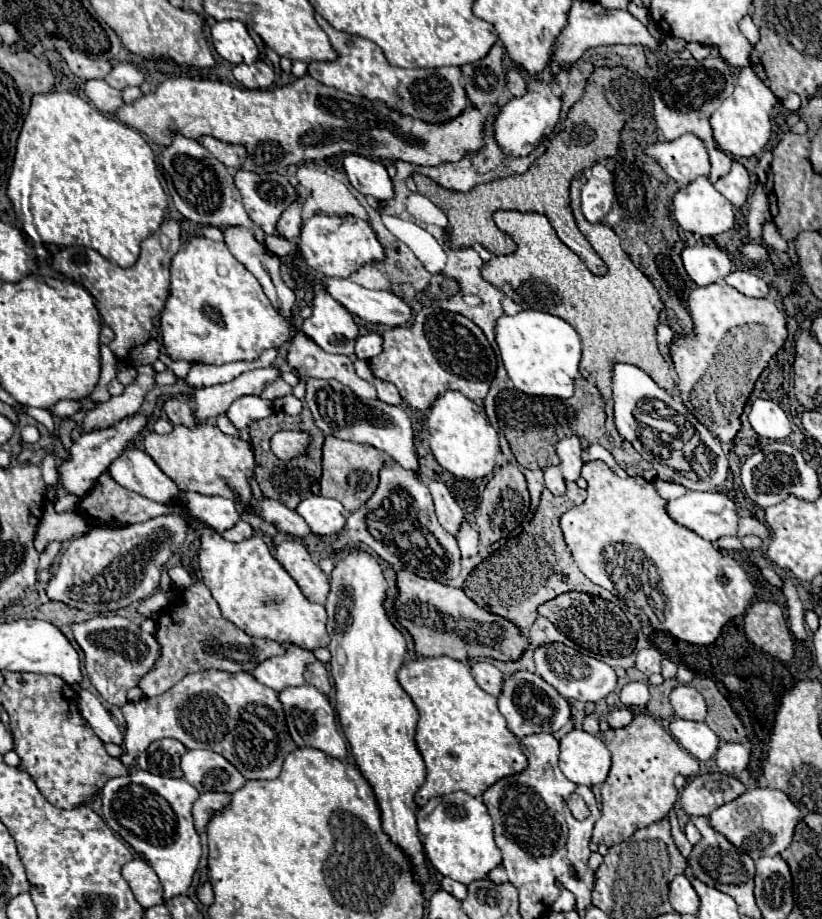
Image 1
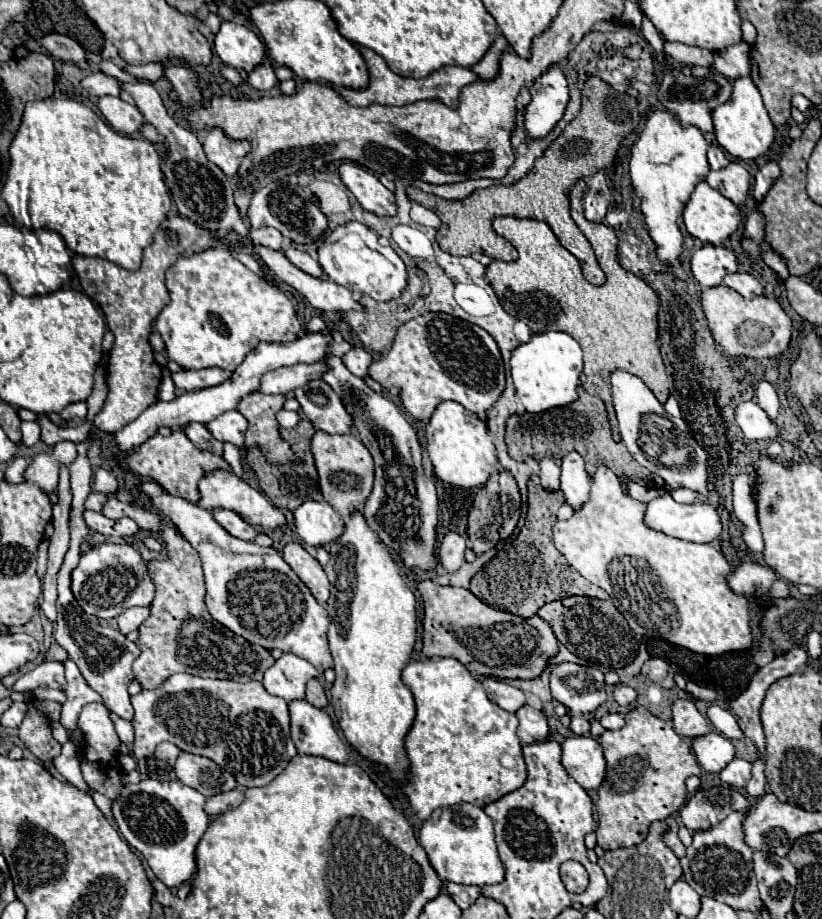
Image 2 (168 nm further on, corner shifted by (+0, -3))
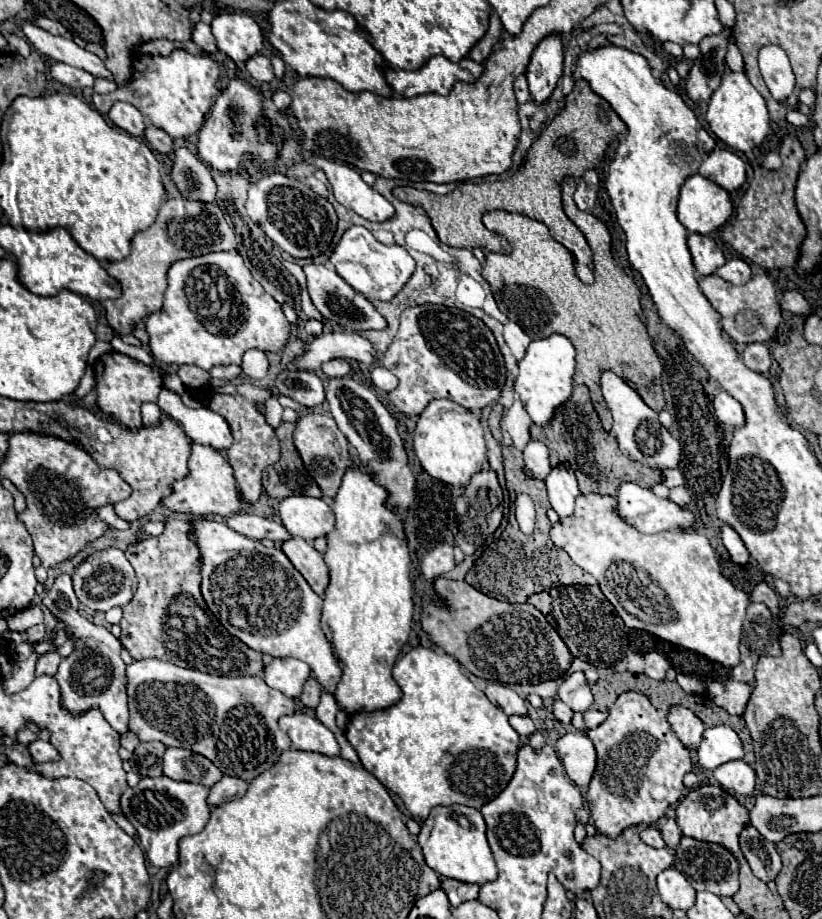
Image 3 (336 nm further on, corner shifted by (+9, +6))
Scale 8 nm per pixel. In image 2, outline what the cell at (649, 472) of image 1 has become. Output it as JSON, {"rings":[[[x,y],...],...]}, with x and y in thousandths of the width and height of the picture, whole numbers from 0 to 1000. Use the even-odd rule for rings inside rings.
{"rings":[[[708,421],[703,423],[703,430],[706,432],[696,441],[689,441],[689,458],[686,458],[684,443],[669,445],[667,449],[657,449],[657,452],[647,452],[647,449],[623,452],[618,456],[618,467],[616,467],[616,484],[618,484],[620,497],[628,502],[640,502],[640,497],[652,497],[655,502],[662,497],[669,497],[681,506],[684,497],[701,489],[708,495],[708,499],[713,502],[713,513],[718,515],[718,519],[723,517],[725,508],[737,506],[754,521],[764,519],[766,523],[774,523],[776,528],[805,530],[808,523],[800,517],[796,517],[788,510],[783,510],[781,506],[776,506],[769,499],[769,495],[764,493],[764,489],[757,482],[749,482],[745,478],[742,460],[740,460],[732,434],[715,430]]]}

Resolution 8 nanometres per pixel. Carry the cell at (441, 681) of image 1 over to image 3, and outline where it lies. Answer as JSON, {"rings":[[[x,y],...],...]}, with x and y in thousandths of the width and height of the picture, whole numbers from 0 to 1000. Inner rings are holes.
{"rings":[[[502,705],[487,714],[485,718],[481,720],[481,725],[478,725],[478,738],[481,738],[481,742],[483,742],[483,744],[488,746],[488,751],[490,751],[490,760],[488,760],[481,768],[471,770],[468,775],[432,777],[432,779],[427,779],[427,790],[425,790],[425,794],[422,794],[422,805],[432,812],[442,836],[449,838],[456,847],[461,847],[461,851],[464,851],[466,855],[471,855],[473,862],[483,864],[483,866],[490,871],[493,879],[500,884],[500,888],[502,888],[507,894],[515,894],[515,892],[519,890],[522,881],[524,881],[527,877],[532,877],[532,875],[541,875],[541,877],[544,877],[544,875],[558,873],[558,875],[568,875],[568,877],[575,877],[575,879],[585,879],[590,873],[600,871],[600,868],[619,853],[619,849],[624,847],[624,842],[627,842],[627,831],[629,831],[629,829],[627,829],[627,827],[629,827],[629,816],[631,816],[631,810],[634,810],[631,799],[629,799],[629,797],[622,792],[622,788],[617,786],[614,775],[612,775],[609,770],[605,770],[602,766],[597,766],[595,760],[592,760],[585,751],[578,749],[578,744],[561,731],[561,725],[558,725],[558,720],[556,720],[551,714],[536,711],[530,706]]]}

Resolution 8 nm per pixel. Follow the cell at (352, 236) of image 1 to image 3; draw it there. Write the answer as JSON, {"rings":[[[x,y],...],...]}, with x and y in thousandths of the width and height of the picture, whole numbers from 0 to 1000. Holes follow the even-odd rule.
{"rings":[[[427,246],[415,257],[412,266],[403,274],[400,285],[408,289],[410,298],[422,305],[434,318],[449,326],[476,326],[505,296],[505,285],[490,268],[464,266],[446,248]]]}

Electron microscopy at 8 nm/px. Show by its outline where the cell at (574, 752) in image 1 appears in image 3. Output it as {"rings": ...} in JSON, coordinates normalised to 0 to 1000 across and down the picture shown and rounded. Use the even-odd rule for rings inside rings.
{"rings":[[[690,797],[678,805],[675,816],[687,834],[690,844],[702,855],[714,855],[719,851],[726,825],[719,803],[709,797]]]}

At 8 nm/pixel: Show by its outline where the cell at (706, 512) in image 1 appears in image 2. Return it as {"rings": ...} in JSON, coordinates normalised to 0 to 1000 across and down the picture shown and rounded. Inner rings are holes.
{"rings":[[[813,536],[808,541],[800,541],[800,543],[791,545],[786,550],[783,571],[788,576],[803,578],[808,582],[815,582],[815,584],[822,584],[822,587],[830,587],[830,589],[842,589],[842,591],[866,591],[878,580],[876,560],[873,560],[873,556],[869,552],[864,552],[859,547],[830,550],[830,547],[822,547]]]}

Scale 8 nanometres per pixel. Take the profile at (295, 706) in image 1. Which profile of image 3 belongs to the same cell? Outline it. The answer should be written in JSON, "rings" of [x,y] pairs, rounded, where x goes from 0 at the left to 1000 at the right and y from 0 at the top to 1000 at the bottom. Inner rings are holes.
{"rings":[[[371,775],[342,779],[339,790],[354,803],[354,810],[361,816],[388,818],[395,823],[412,820],[412,810],[408,805],[405,797],[398,790],[393,790],[386,781],[378,781]]]}

